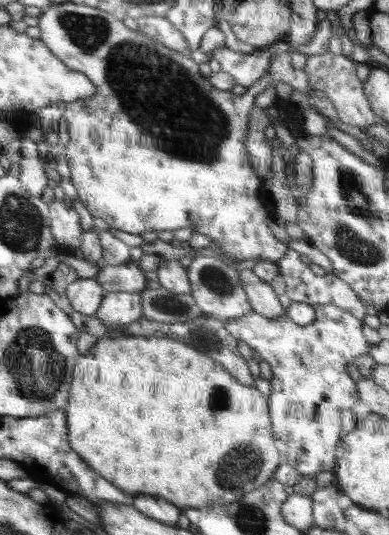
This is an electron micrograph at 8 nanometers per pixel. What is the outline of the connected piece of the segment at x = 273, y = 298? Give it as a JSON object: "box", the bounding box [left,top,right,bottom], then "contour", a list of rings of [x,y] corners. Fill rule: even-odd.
{"box":[239,269,286,319],"contour":[[[251,269],[240,270],[239,281],[246,292],[252,311],[268,319],[284,317],[286,310],[283,309],[278,296],[272,286],[262,281]]]}

